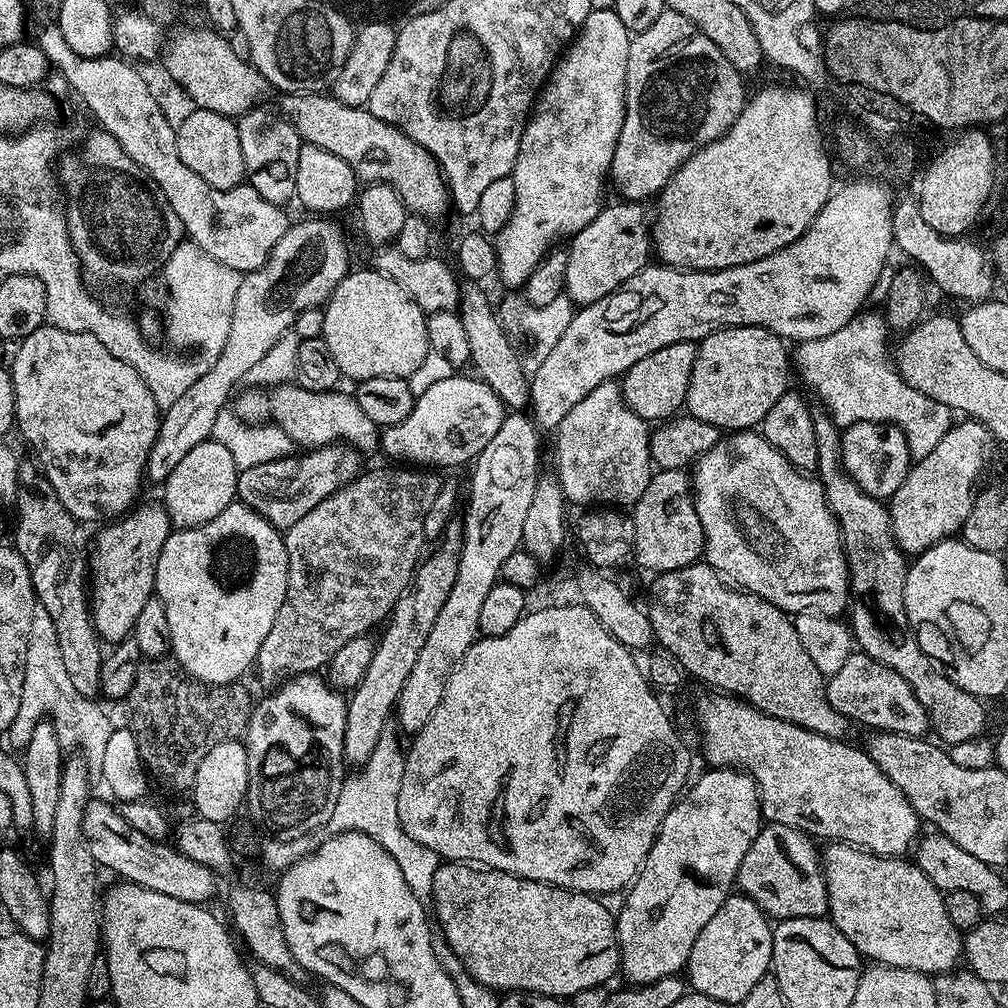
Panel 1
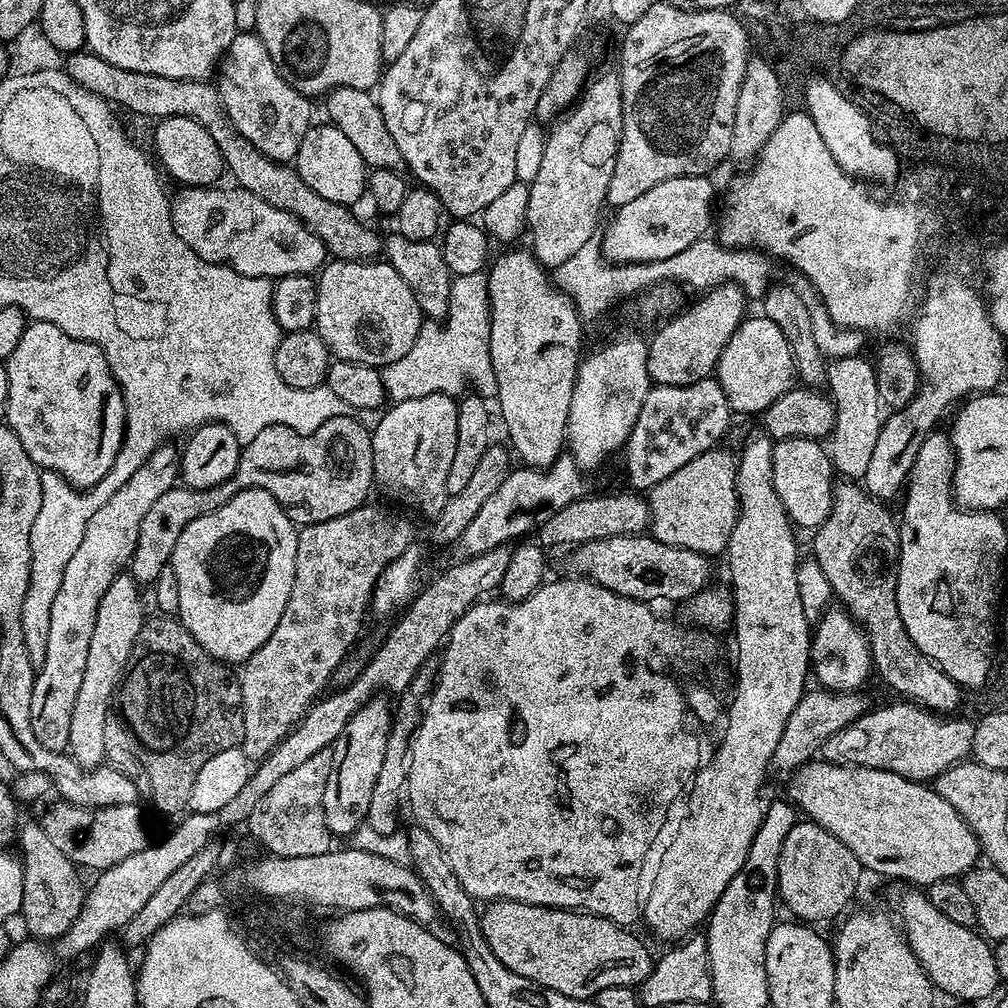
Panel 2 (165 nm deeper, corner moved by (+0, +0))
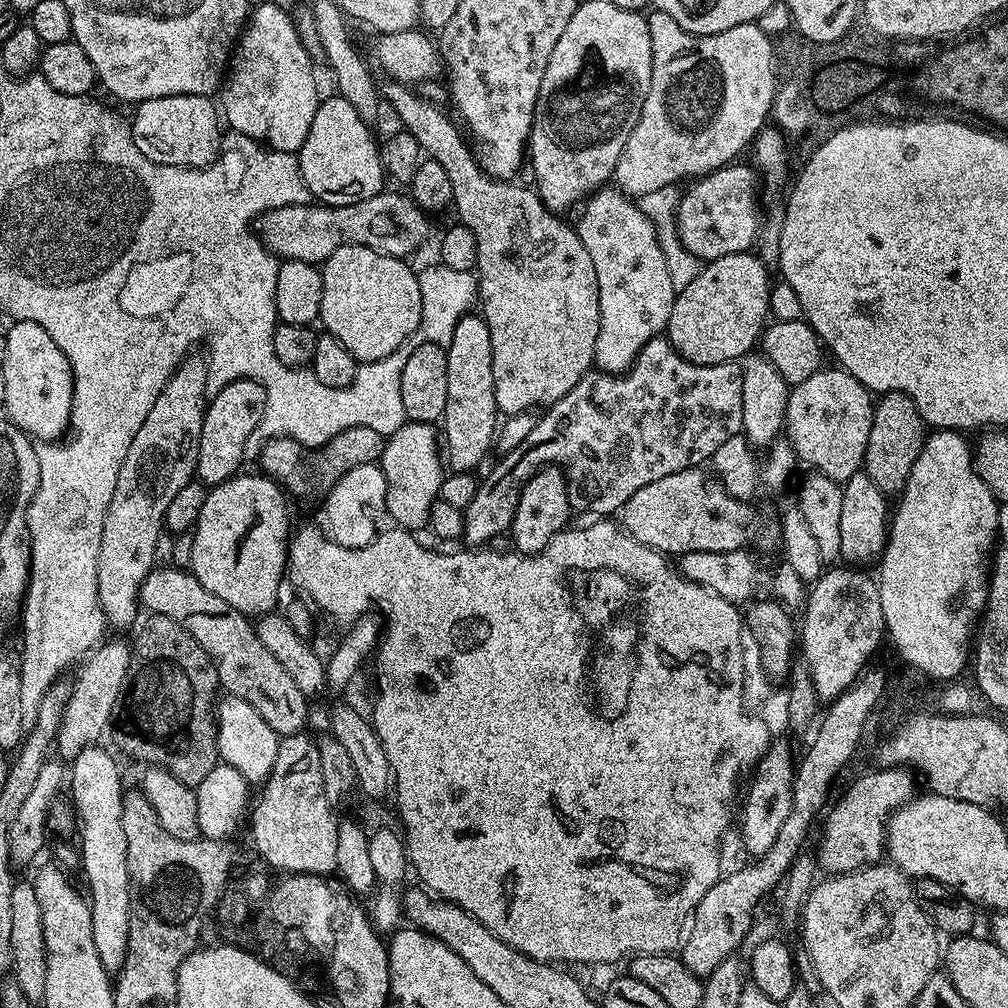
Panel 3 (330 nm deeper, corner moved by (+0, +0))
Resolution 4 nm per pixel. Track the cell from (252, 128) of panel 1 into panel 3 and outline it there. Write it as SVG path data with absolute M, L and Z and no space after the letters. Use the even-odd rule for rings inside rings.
M260 4L257 8L255 5L243 25L231 54L230 67L218 92L218 104L227 127L254 138L274 152L299 153L306 142L306 134L310 134L310 122L314 122L316 108L322 99L321 93L316 93L315 70L314 63L299 41L293 17L276 4Z

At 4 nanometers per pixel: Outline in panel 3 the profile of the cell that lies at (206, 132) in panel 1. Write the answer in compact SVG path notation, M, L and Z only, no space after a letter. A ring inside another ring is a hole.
M174 94L150 98L137 103L134 110L136 113L130 116L134 146L138 146L150 162L179 168L204 168L220 155L222 116L209 97Z

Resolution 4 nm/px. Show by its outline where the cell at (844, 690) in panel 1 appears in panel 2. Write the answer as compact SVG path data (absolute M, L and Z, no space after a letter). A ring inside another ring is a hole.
M821 686L805 691L798 706L794 706L794 714L790 714L782 730L778 750L774 750L772 755L772 768L784 772L783 774L791 774L807 764L817 755L820 745L826 742L826 738L830 738L830 734L838 734L838 730L850 726L850 722L862 718L869 712L870 703L868 704L863 694L864 692L860 690L832 691Z

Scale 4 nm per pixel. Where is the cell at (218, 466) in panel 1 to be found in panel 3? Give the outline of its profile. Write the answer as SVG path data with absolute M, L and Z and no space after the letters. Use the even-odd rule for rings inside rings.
M235 380L215 389L216 396L207 401L202 422L202 434L198 442L198 462L196 476L205 486L221 484L241 471L240 463L246 460L246 438L254 430L256 423L268 403L264 388L257 380Z

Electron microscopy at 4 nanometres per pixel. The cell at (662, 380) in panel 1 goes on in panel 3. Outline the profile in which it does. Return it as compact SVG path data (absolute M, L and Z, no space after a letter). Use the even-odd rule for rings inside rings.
M751 251L726 254L717 260L707 261L694 280L676 293L676 301L670 310L666 329L672 349L695 364L731 364L747 356L757 347L769 319L768 299L772 292L768 289L767 271L769 269L764 261Z

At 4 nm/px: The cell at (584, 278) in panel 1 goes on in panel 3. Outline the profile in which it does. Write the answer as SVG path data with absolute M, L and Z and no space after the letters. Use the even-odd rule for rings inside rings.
M733 162L699 177L693 183L696 185L680 197L675 214L675 234L680 237L682 246L700 262L747 252L760 234L762 212L756 209L757 173L740 163Z

